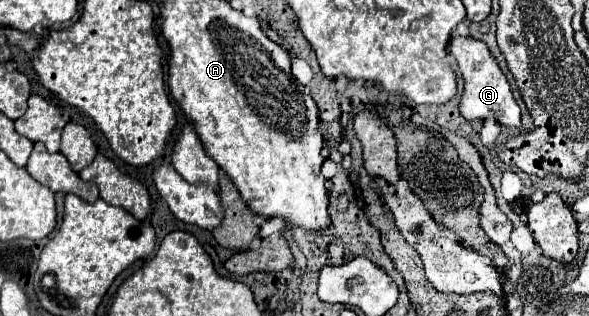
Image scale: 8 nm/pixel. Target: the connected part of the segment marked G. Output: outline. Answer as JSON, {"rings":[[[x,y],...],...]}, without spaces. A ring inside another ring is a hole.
{"rings":[[[451,37],[449,53],[457,61],[457,65],[463,73],[463,81],[465,81],[463,95],[461,95],[461,101],[459,101],[459,113],[469,121],[491,117],[501,125],[521,127],[519,105],[513,99],[513,93],[511,93],[511,87],[507,83],[505,73],[499,69],[497,61],[491,55],[491,51],[487,49],[487,45],[479,39],[473,39],[473,37]]]}

